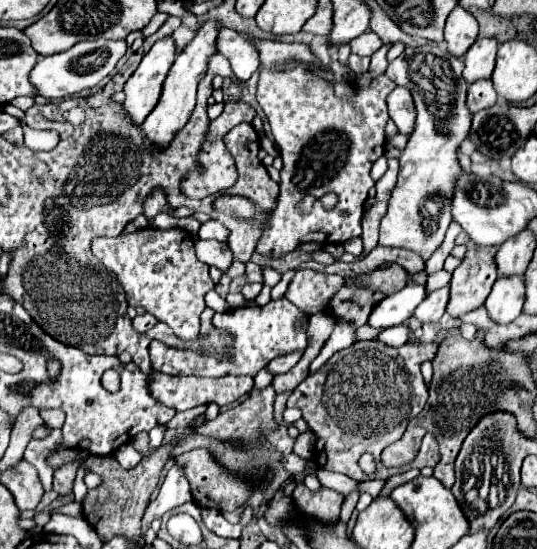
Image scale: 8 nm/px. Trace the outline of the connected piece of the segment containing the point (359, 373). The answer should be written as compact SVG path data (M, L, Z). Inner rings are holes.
M374 338L362 342L362 356L360 342L354 342L350 348L336 352L320 370L310 374L290 394L286 406L300 408L302 418L316 434L316 464L362 482L368 480L368 476L358 466L358 458L364 452L370 452L378 462L374 479L386 480L412 468L434 468L440 462L438 442L431 433L424 436L418 456L410 464L400 468L386 468L380 462L380 452L402 438L408 420L422 412L426 400L428 386L424 384L420 368L390 368L390 346Z

